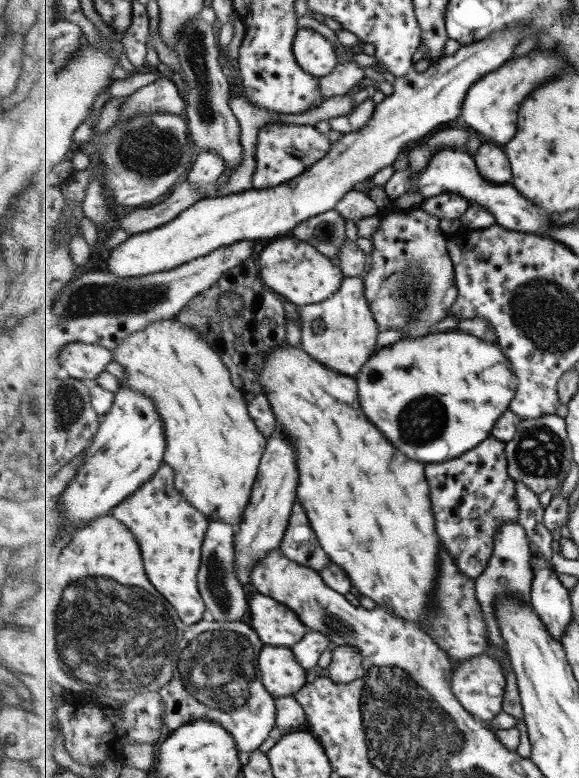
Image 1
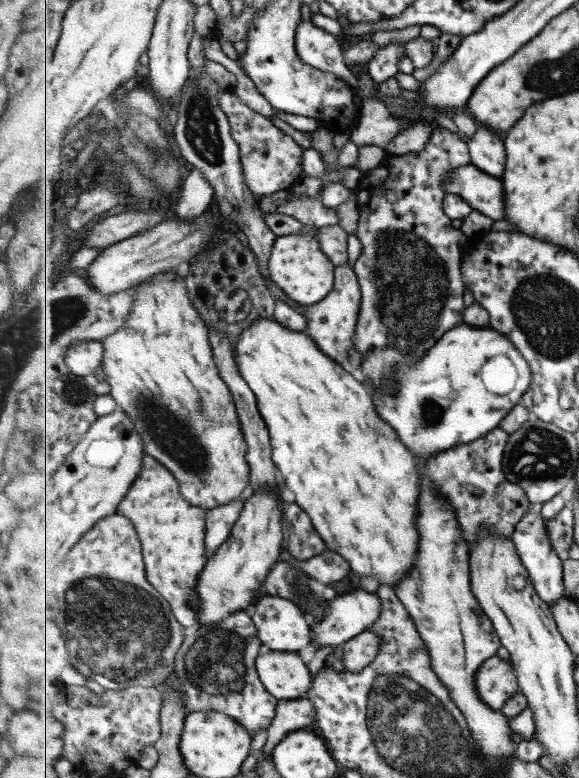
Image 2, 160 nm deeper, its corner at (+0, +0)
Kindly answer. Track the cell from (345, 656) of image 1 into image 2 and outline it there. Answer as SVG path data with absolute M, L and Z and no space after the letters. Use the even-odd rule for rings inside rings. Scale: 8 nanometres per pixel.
M365 631L354 636L341 646L346 670L361 672L379 656L381 647L382 636L378 636L375 631Z

